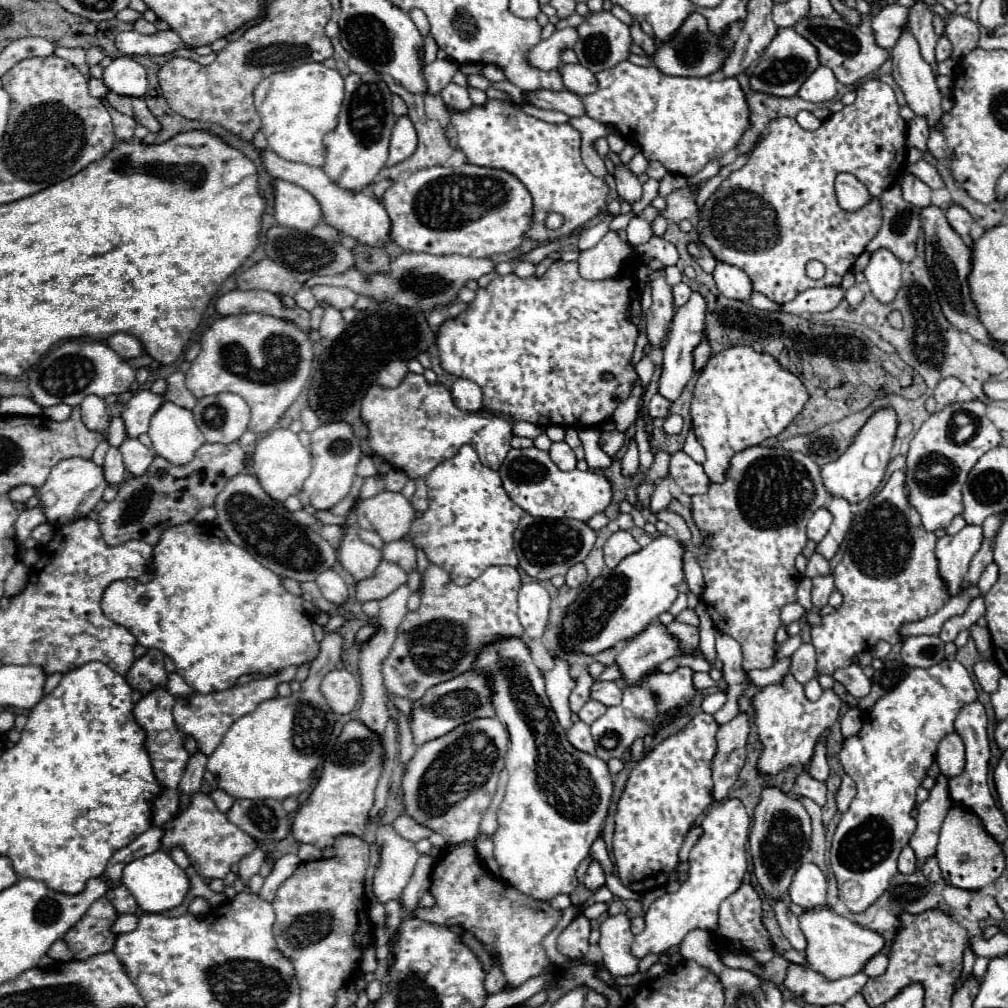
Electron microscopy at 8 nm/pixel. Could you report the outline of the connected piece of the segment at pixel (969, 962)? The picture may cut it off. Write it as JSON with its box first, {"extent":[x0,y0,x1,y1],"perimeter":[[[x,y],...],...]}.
{"extent":[957,942,975,986],"perimeter":[[[967,942],[967,946],[965,946],[965,954],[963,954],[963,972],[961,972],[961,978],[957,980],[957,986],[961,986],[961,982],[969,976],[969,972],[973,970],[973,964],[975,964],[975,952],[971,950],[971,944]]]}

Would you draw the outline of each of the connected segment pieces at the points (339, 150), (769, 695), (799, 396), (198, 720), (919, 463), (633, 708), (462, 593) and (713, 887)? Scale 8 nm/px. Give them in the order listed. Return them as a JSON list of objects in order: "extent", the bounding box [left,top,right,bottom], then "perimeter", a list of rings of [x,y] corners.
[{"extent":[323,74,393,192],"perimeter":[[[349,74],[345,78],[345,100],[339,114],[339,124],[325,136],[323,172],[343,190],[361,192],[371,186],[387,162],[389,138],[393,130],[391,92],[375,74]]]},{"extent":[753,674,841,774],"perimeter":[[[789,674],[781,684],[765,686],[755,698],[753,706],[757,710],[755,724],[759,730],[759,738],[763,746],[763,754],[759,758],[759,770],[777,774],[783,768],[795,764],[807,764],[813,756],[813,744],[817,744],[819,736],[839,718],[841,698],[833,690],[825,690],[817,702],[811,702],[803,694],[803,686]]]},{"extent":[691,346,809,484],"perimeter":[[[731,346],[713,354],[699,374],[691,398],[693,430],[705,448],[707,460],[703,468],[711,482],[723,484],[731,458],[765,438],[779,436],[799,416],[809,398],[801,378],[783,370],[767,352],[751,350],[751,346]]]},{"extent":[173,666,297,756],"perimeter":[[[289,666],[277,674],[273,674],[271,678],[263,678],[263,680],[251,680],[249,684],[245,686],[233,686],[233,688],[227,688],[223,692],[211,692],[211,694],[193,694],[193,696],[187,696],[187,698],[179,698],[177,704],[173,706],[173,716],[175,716],[175,722],[179,726],[181,732],[193,736],[199,744],[199,750],[205,752],[207,756],[219,746],[221,738],[225,736],[225,732],[229,730],[229,726],[239,720],[241,716],[253,712],[257,708],[257,704],[261,704],[263,700],[269,700],[269,698],[275,698],[277,696],[277,684],[279,682],[291,682],[297,674],[297,666]]]},{"extent":[907,400,1001,530],"perimeter":[[[969,400],[969,402],[953,402],[947,404],[943,410],[931,414],[919,432],[915,434],[909,454],[907,454],[907,484],[911,488],[911,504],[915,510],[921,514],[921,522],[925,530],[937,530],[937,528],[947,528],[951,518],[955,514],[963,512],[961,504],[961,488],[967,480],[969,470],[975,466],[975,462],[989,450],[997,448],[1001,444],[1001,434],[995,428],[995,424],[987,418],[987,406],[981,400]]]},{"extent":[591,666,697,762],"perimeter":[[[679,666],[669,674],[653,668],[647,672],[645,680],[621,686],[621,702],[617,706],[609,706],[607,712],[591,724],[591,736],[597,746],[597,758],[605,762],[611,758],[621,758],[635,738],[645,738],[647,734],[655,736],[667,718],[683,716],[683,712],[697,694],[697,688],[693,686],[693,674],[695,672],[689,666]]]},{"extent":[383,564,523,700],"perimeter":[[[431,564],[423,574],[419,610],[405,616],[391,654],[383,660],[385,688],[393,696],[419,700],[431,686],[471,670],[483,644],[501,636],[523,636],[517,618],[519,588],[521,578],[513,566],[489,566],[475,582],[455,586],[445,570]]]},{"extent":[631,798,749,958],"perimeter":[[[729,798],[709,808],[707,818],[701,822],[703,836],[691,848],[689,854],[689,880],[681,884],[675,894],[665,894],[655,900],[645,914],[645,930],[635,936],[631,954],[645,958],[647,954],[663,954],[673,946],[679,946],[689,930],[717,928],[719,904],[731,896],[743,882],[747,872],[745,842],[749,834],[749,816],[739,798]]]}]

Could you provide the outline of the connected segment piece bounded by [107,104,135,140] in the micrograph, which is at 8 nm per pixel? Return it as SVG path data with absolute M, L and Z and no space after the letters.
M107 104L109 112L111 112L111 118L113 118L113 126L115 126L115 134L117 134L117 140L133 140L133 132L135 132L135 120L131 116L125 116L121 112L117 112L115 108L111 108Z

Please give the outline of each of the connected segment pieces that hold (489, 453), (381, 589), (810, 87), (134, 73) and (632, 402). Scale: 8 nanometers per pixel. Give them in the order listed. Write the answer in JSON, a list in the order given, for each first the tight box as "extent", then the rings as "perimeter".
[{"extent":[361,372,511,480],"perimeter":[[[409,372],[397,388],[371,384],[361,402],[361,414],[369,430],[371,450],[413,480],[425,478],[437,464],[455,456],[463,444],[471,444],[479,460],[491,470],[499,470],[511,448],[511,422],[487,410],[459,410],[441,382],[429,382],[415,372]]]},{"extent":[355,560,407,602],"perimeter":[[[383,560],[371,578],[365,578],[363,582],[355,584],[355,594],[357,600],[361,602],[381,600],[405,582],[407,582],[407,574],[397,564]]]},{"extent":[799,66,837,102],"perimeter":[[[819,66],[799,88],[799,94],[803,100],[809,102],[829,102],[837,94],[837,80],[833,72],[827,66]]]},{"extent":[103,56,147,98],"perimeter":[[[129,56],[115,58],[103,70],[103,82],[115,94],[133,98],[141,98],[147,94],[147,72]]]},{"extent":[613,380,641,432],"perimeter":[[[637,380],[635,386],[633,386],[633,390],[631,390],[631,396],[629,396],[627,400],[623,400],[623,402],[615,408],[613,422],[615,422],[615,428],[619,430],[619,432],[627,432],[629,426],[635,422],[639,396],[641,396],[641,382]]]}]

